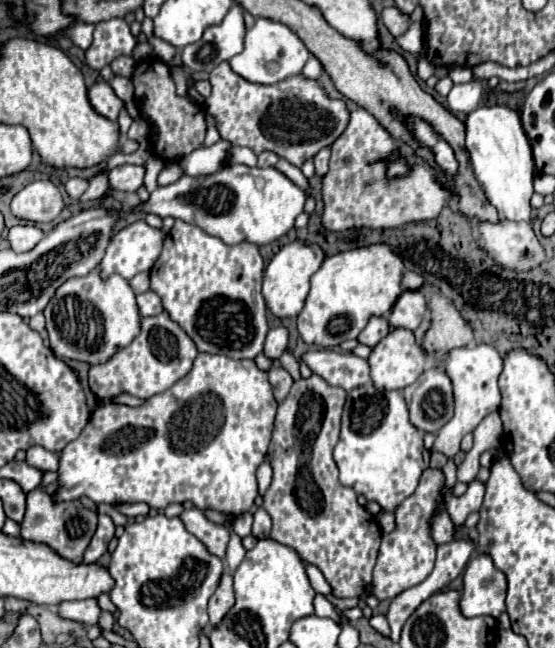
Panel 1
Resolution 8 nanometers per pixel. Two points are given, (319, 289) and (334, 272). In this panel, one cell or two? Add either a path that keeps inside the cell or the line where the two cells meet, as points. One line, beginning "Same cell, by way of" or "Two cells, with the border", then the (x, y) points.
Same cell, by way of (326, 279)

